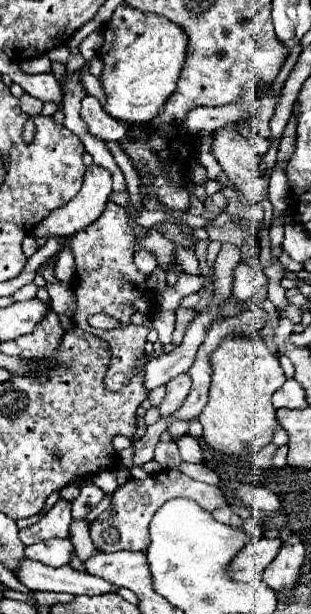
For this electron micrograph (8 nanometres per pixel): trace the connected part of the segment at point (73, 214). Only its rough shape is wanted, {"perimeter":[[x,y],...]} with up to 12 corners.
{"perimeter":[[91,165],[65,207],[31,231],[35,239],[73,237],[105,209],[109,171]]}

